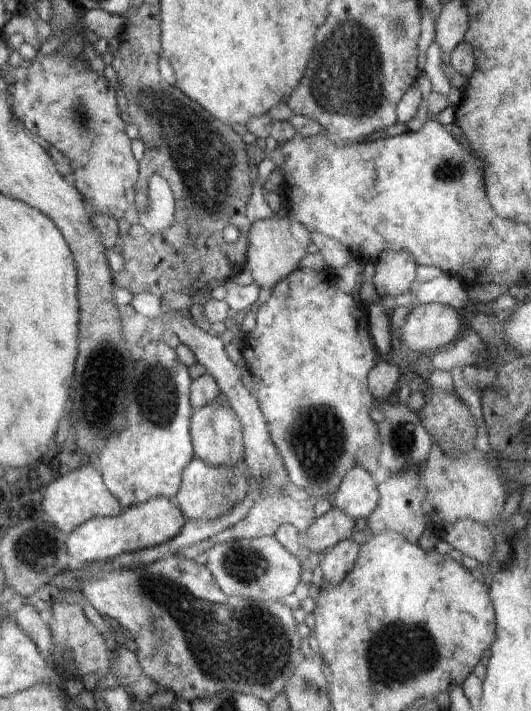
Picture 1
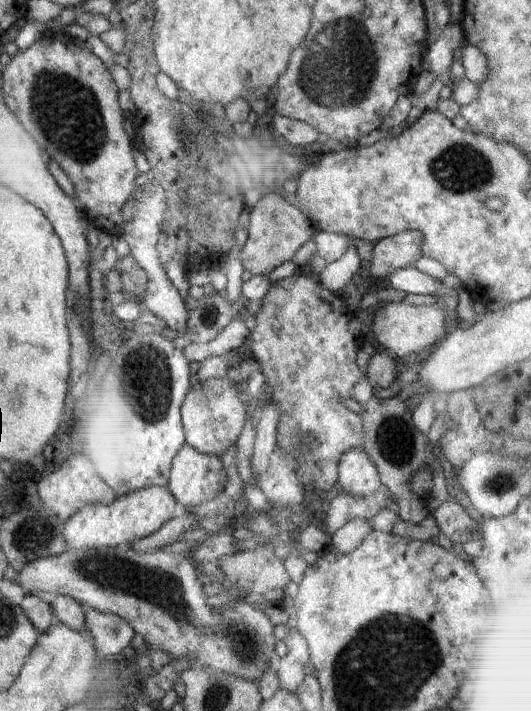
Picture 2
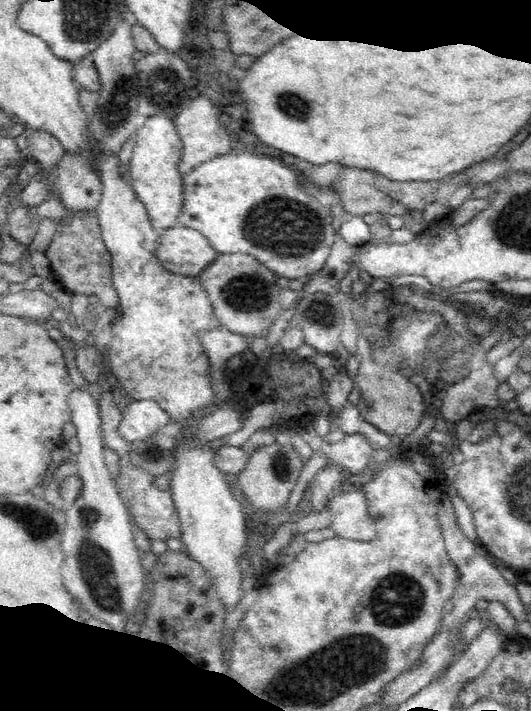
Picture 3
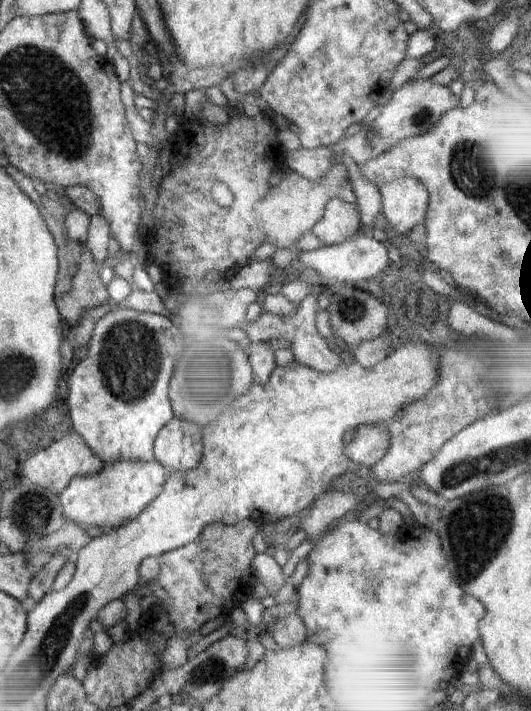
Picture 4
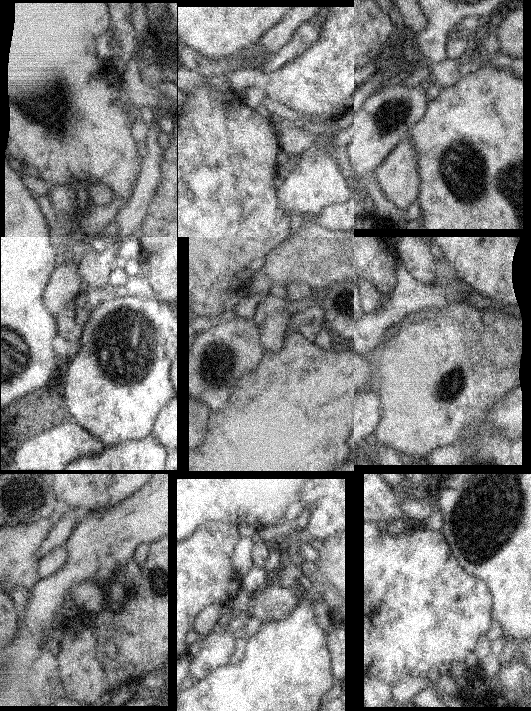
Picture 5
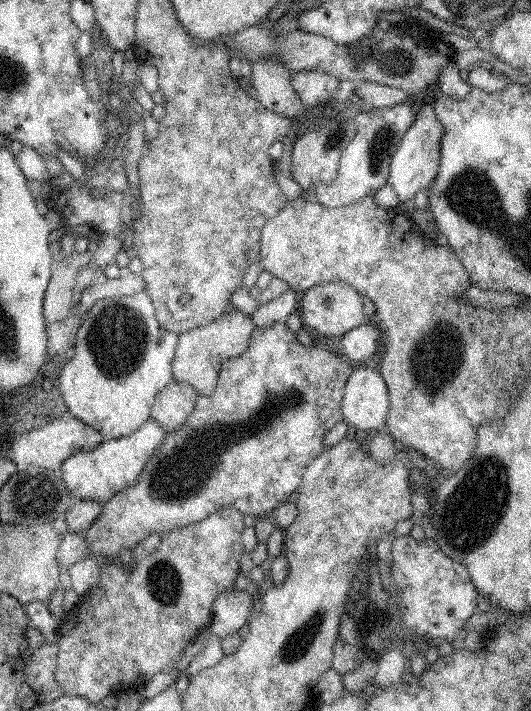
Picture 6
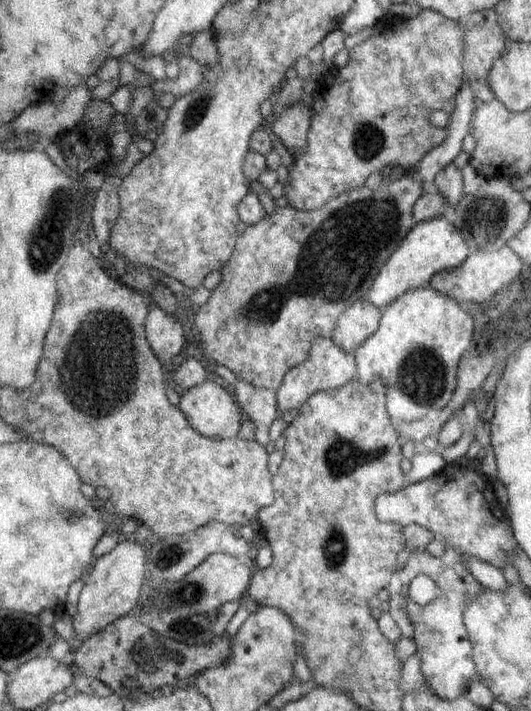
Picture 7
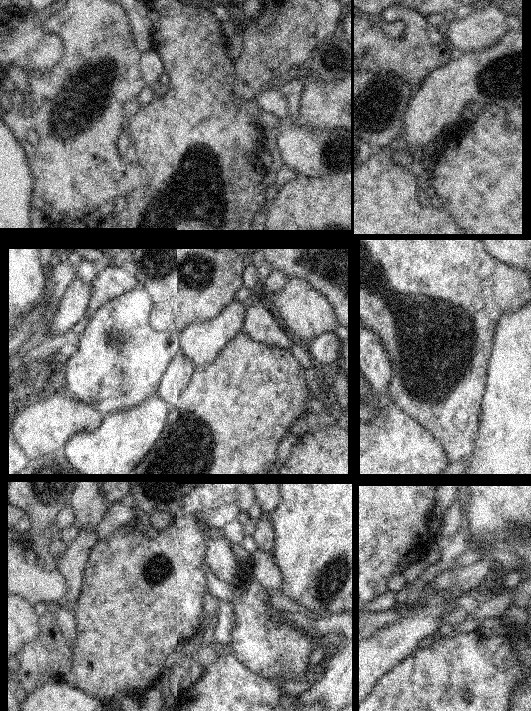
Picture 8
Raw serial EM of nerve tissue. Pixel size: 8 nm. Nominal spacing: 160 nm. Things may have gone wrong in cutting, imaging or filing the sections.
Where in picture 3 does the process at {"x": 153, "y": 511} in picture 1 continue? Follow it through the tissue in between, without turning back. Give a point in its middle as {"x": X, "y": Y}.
{"x": 152, "y": 172}

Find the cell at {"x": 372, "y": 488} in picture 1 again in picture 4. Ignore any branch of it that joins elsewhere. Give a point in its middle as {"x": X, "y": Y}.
{"x": 372, "y": 443}

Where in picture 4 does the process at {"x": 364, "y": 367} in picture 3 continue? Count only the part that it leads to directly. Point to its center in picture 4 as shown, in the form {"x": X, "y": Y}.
{"x": 296, "y": 205}

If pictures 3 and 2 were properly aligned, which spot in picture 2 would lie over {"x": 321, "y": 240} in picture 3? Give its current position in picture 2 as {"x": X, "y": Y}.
{"x": 140, "y": 331}

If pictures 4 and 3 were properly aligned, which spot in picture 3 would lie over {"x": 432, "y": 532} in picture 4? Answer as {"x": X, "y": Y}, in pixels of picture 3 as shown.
{"x": 53, "y": 472}

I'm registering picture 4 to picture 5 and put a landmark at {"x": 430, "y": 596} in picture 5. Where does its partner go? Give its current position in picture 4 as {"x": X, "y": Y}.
{"x": 420, "y": 600}

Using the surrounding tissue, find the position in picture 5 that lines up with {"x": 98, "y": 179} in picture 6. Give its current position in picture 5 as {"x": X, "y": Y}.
{"x": 102, "y": 181}

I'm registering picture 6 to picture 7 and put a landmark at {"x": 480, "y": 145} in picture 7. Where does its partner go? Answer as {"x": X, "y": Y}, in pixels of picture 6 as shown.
{"x": 44, "y": 559}

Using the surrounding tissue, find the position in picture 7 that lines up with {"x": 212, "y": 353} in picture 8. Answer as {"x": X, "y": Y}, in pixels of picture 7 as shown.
{"x": 313, "y": 367}

